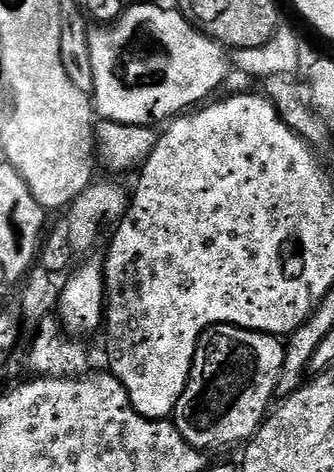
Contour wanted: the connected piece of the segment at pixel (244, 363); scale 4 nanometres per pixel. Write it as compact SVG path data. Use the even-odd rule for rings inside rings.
M213 326L205 330L192 361L186 392L182 392L182 400L178 400L174 415L178 432L182 432L184 439L205 452L211 451L211 446L247 443L263 426L273 405L272 398L277 397L276 385L284 367L284 347L285 343L275 334L260 334L257 330L244 330L240 326Z

